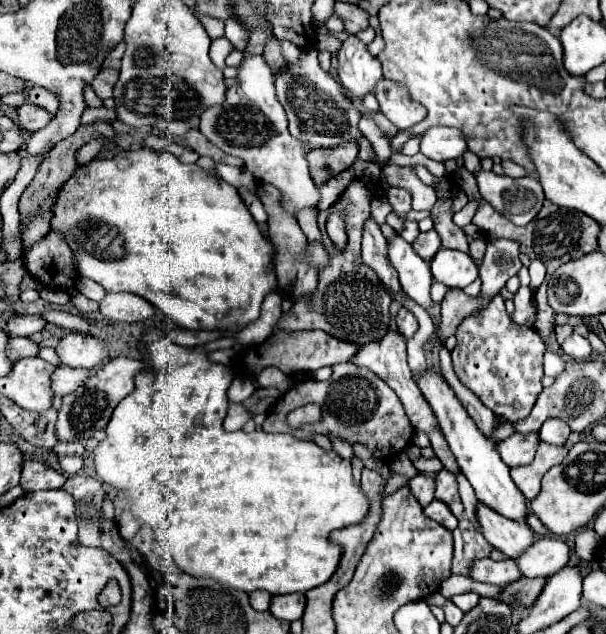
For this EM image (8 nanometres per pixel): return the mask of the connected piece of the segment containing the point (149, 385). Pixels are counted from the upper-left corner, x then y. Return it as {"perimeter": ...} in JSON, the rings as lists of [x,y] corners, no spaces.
{"perimeter":[[[149,331],[145,335],[145,351],[147,351],[147,363],[149,363],[149,373],[139,373],[135,377],[135,391],[127,395],[113,411],[107,427],[105,427],[105,439],[99,441],[99,445],[93,449],[93,461],[95,461],[95,471],[101,483],[111,485],[117,491],[127,493],[127,509],[131,515],[139,521],[139,525],[149,527],[157,541],[169,549],[175,565],[189,573],[191,577],[201,577],[201,579],[213,579],[221,587],[227,589],[237,589],[237,591],[257,591],[263,589],[271,595],[285,595],[285,593],[307,593],[313,587],[323,585],[329,581],[329,577],[335,573],[341,549],[337,545],[329,543],[329,533],[333,529],[341,529],[347,525],[353,525],[361,521],[367,515],[369,501],[363,495],[361,487],[353,483],[351,475],[351,461],[341,459],[335,451],[323,451],[319,445],[313,441],[301,441],[291,435],[275,435],[275,433],[265,433],[265,431],[253,431],[253,433],[243,433],[243,431],[225,431],[223,429],[223,419],[227,415],[227,387],[233,381],[233,373],[227,365],[211,363],[201,349],[185,349],[175,345],[169,337],[165,337],[161,331]]]}

